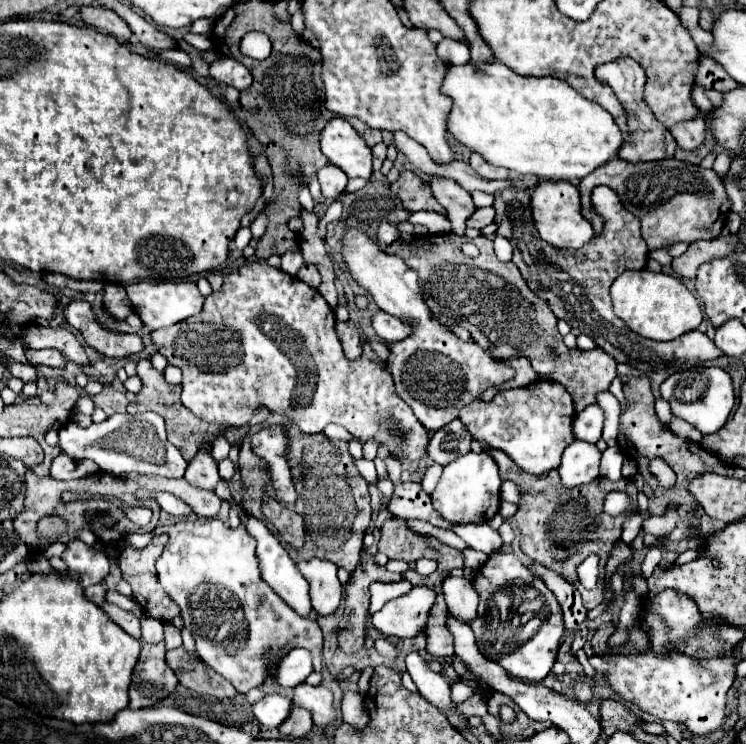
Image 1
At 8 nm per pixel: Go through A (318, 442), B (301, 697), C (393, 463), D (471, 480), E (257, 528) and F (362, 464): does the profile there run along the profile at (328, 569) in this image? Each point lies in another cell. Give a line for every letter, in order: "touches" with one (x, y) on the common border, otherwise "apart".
A: touches (319, 558)
B: apart
C: apart
D: apart
E: touches (307, 583)
F: apart

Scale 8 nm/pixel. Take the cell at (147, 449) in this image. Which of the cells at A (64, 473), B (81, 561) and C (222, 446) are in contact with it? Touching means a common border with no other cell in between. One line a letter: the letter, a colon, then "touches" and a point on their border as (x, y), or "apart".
A: touches (83, 458)
B: apart
C: apart

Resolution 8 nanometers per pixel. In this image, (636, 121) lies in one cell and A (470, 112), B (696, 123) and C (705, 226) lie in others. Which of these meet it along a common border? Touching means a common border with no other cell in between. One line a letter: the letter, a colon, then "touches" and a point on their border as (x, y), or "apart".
A: touches (619, 146)
B: touches (673, 138)
C: touches (643, 161)

